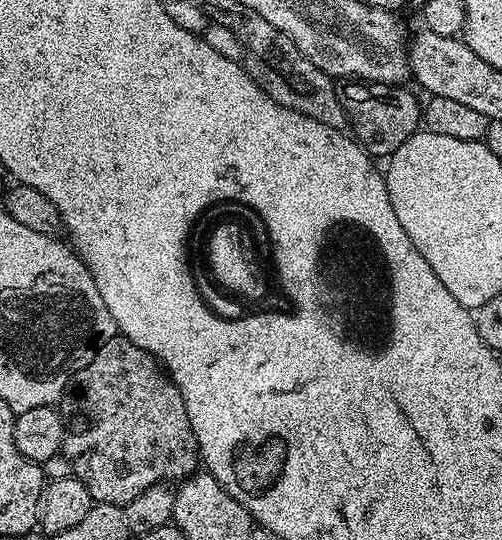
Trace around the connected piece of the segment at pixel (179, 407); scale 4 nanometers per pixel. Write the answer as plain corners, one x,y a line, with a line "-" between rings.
122,334
110,336
95,349
89,366
77,370
61,401
63,446
61,453
71,461
73,474
89,490
92,501
125,506
149,486
182,482
200,467
199,447
189,426
185,402
155,357

